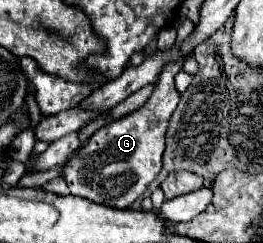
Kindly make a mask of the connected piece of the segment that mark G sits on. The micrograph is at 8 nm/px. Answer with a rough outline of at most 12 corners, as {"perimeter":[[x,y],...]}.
{"perimeter":[[167,62],[143,108],[69,158],[73,196],[129,208],[163,166],[179,102]]}

